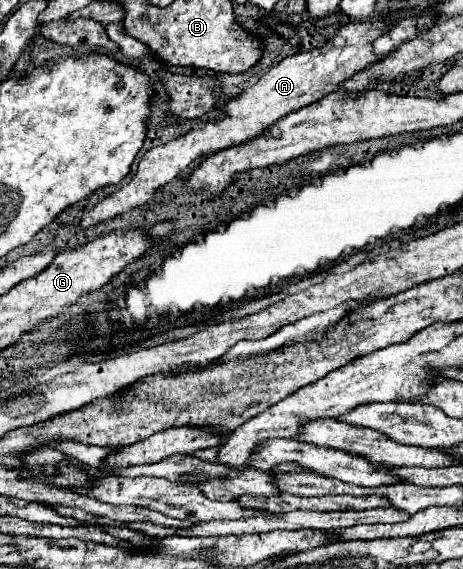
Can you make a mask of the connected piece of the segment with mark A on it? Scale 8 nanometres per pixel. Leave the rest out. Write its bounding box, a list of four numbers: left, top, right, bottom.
[79,22,393,230]

